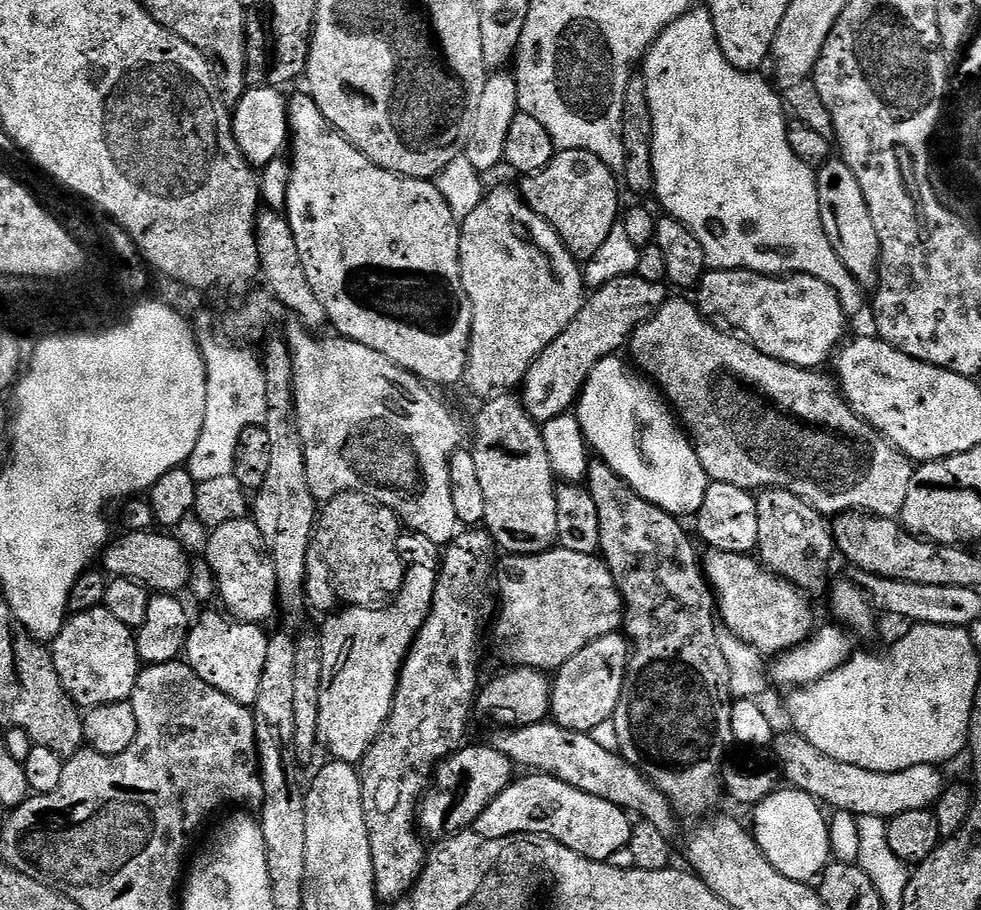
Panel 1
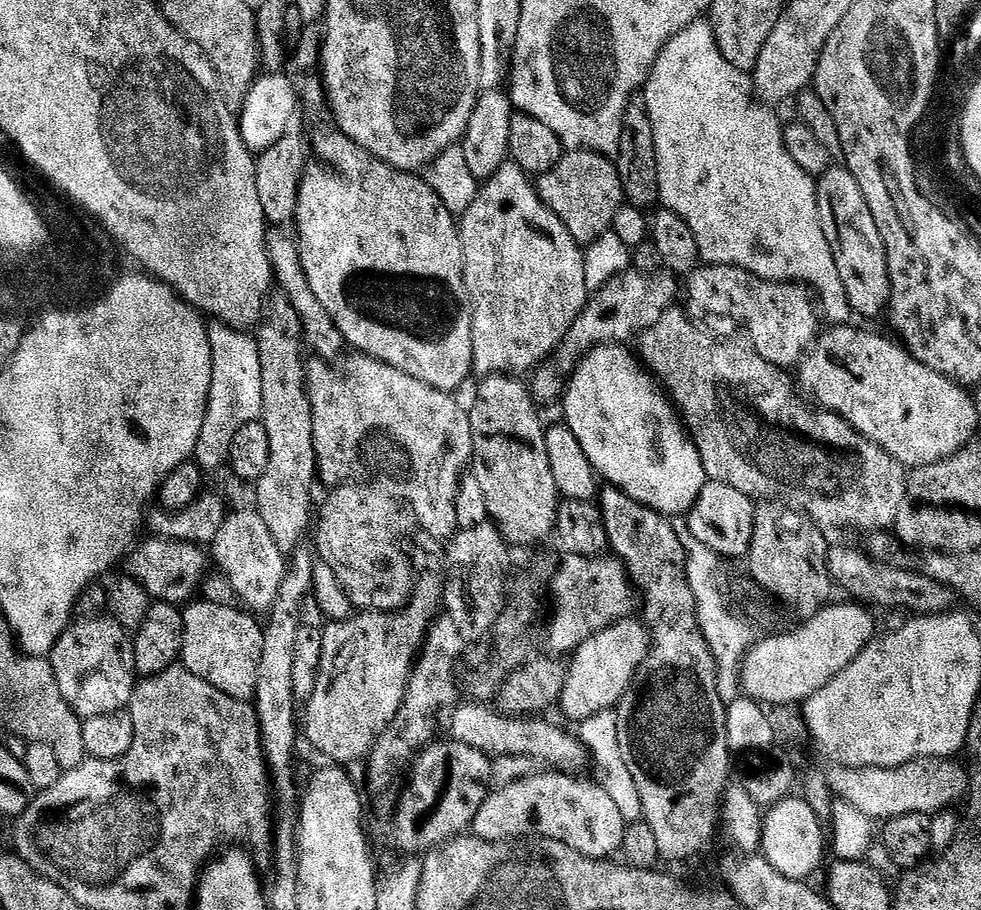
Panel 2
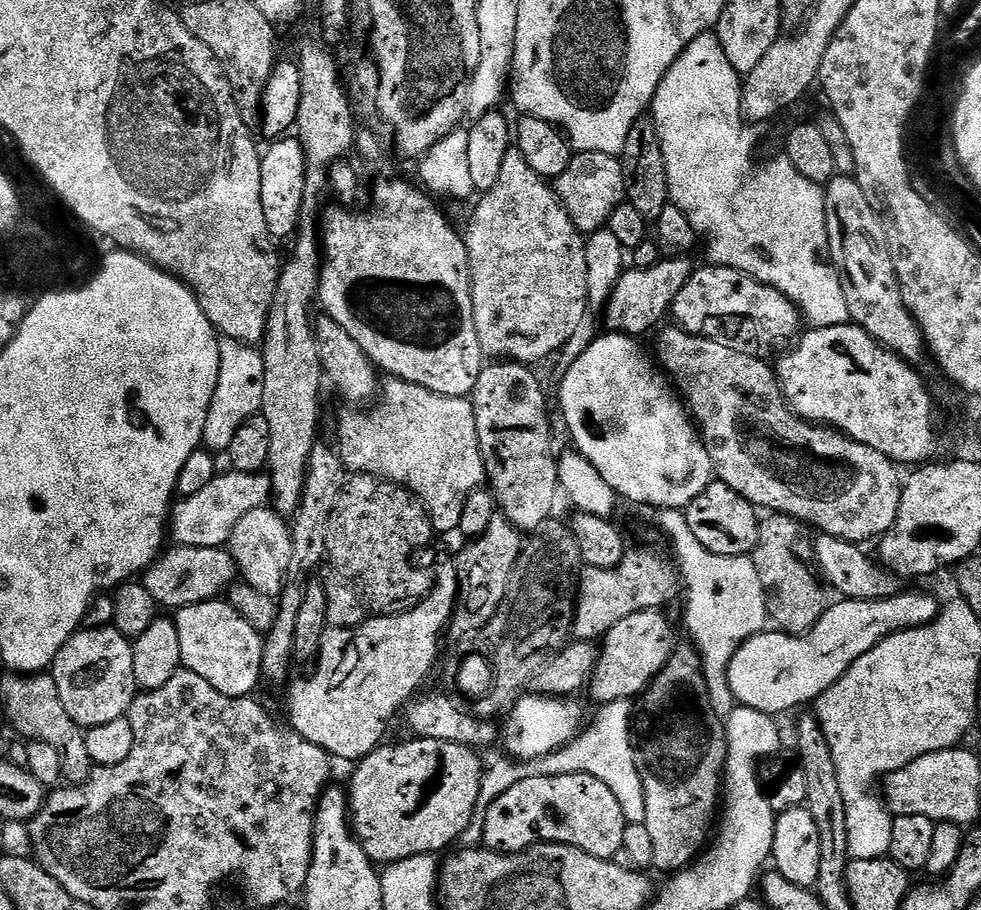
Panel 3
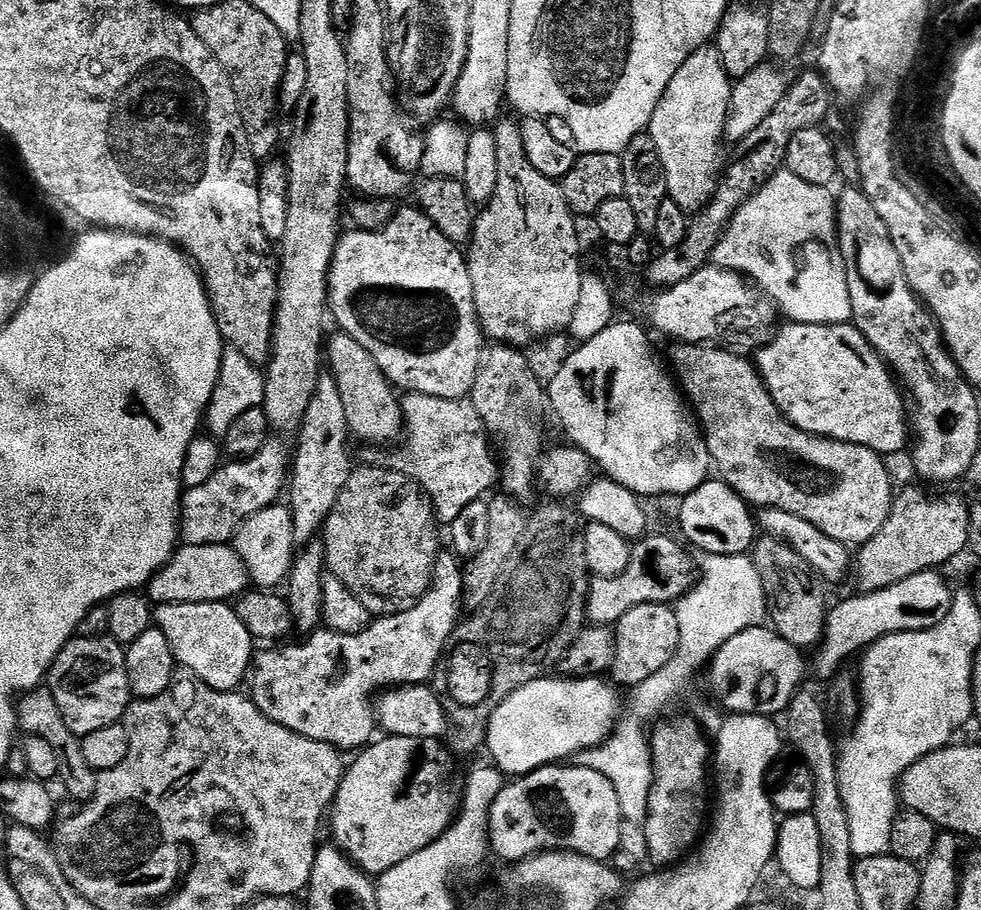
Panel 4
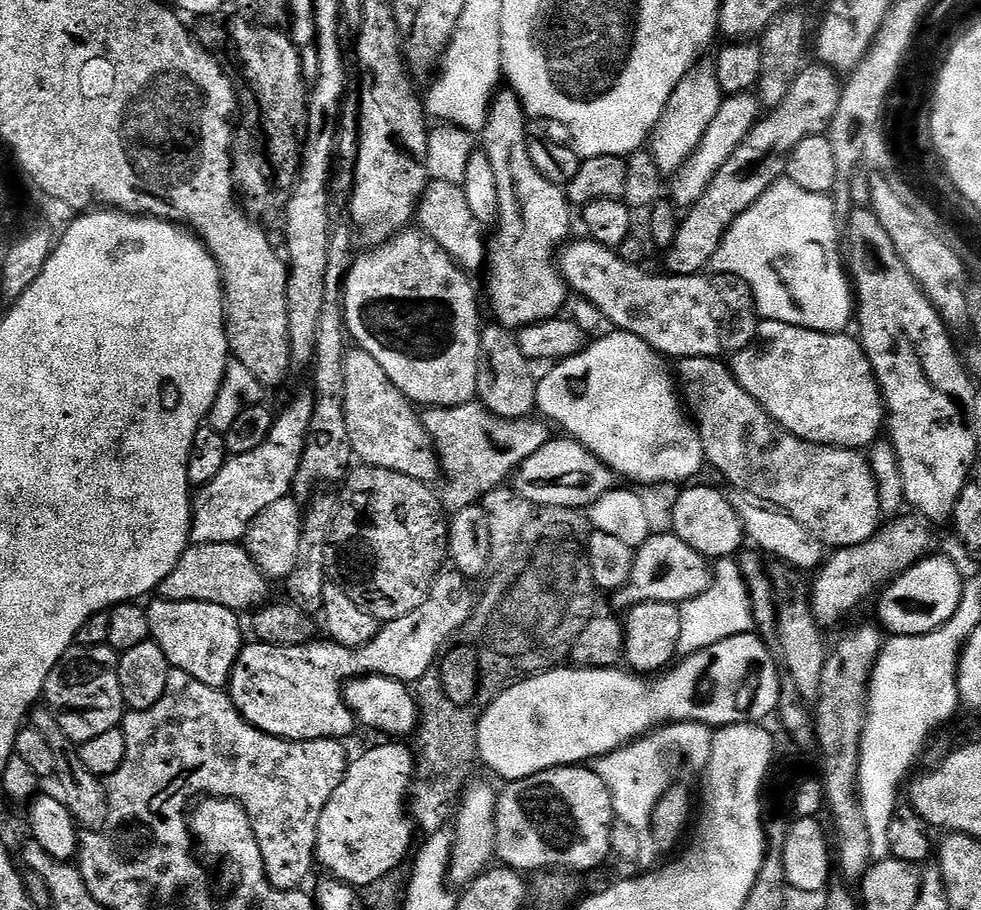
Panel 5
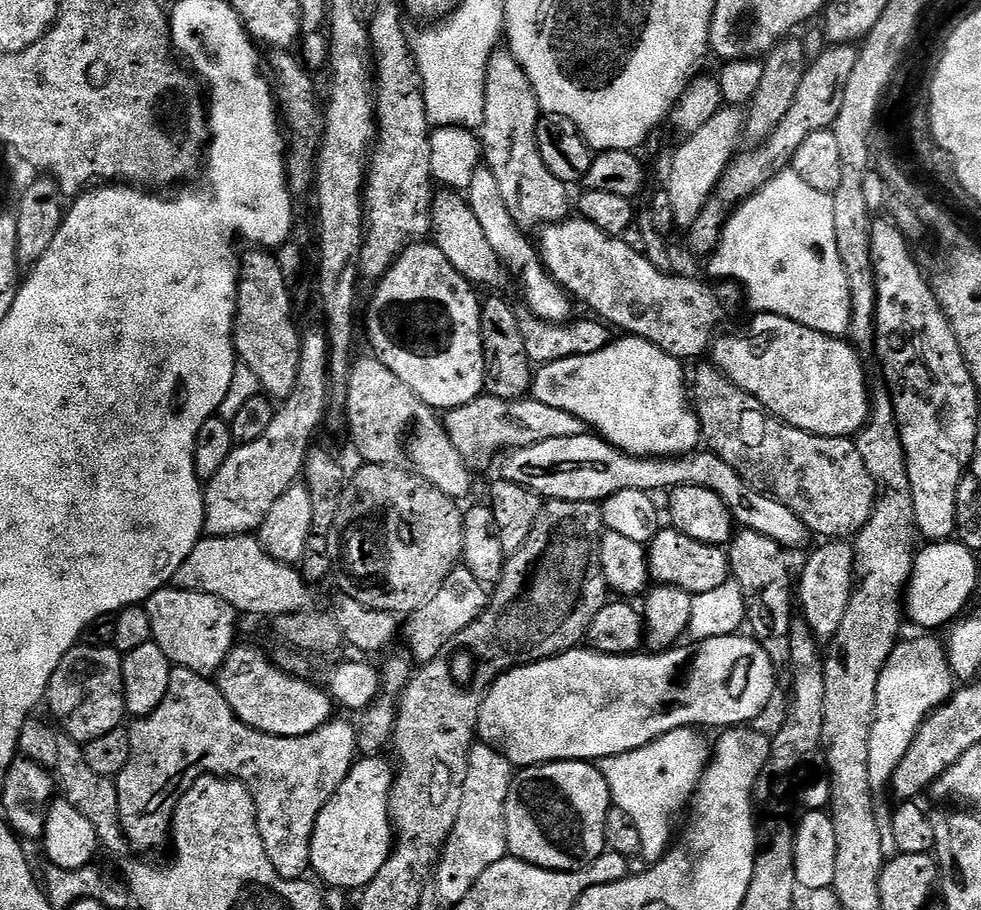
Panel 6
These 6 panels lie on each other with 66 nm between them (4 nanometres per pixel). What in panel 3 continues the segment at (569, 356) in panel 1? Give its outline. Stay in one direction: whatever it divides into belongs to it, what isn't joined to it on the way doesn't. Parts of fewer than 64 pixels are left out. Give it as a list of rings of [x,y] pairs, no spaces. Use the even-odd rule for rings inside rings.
[[[664,258],[649,268],[629,267],[617,279],[612,291],[607,293],[608,305],[604,308],[604,320],[613,333],[643,338],[663,316],[667,317],[672,304],[678,298],[682,286],[692,277],[694,264],[688,258]]]

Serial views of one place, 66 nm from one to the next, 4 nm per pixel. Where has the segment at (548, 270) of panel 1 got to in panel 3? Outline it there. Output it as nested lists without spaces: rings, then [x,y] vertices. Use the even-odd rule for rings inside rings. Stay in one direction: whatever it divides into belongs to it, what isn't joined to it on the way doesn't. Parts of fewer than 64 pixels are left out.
[[[516,147],[508,149],[506,158],[502,161],[502,171],[498,174],[498,182],[488,192],[483,193],[475,201],[476,209],[468,220],[468,229],[463,229],[464,245],[468,251],[468,277],[472,279],[472,305],[474,306],[474,326],[478,330],[478,342],[481,353],[485,357],[501,360],[515,360],[517,364],[533,366],[540,359],[546,358],[546,354],[557,354],[560,348],[570,338],[574,330],[578,330],[584,323],[584,315],[588,312],[590,297],[587,294],[587,268],[586,250],[584,249],[585,237],[574,226],[570,214],[562,206],[562,202],[556,196],[555,187],[543,176],[534,174],[530,170],[530,164]]]

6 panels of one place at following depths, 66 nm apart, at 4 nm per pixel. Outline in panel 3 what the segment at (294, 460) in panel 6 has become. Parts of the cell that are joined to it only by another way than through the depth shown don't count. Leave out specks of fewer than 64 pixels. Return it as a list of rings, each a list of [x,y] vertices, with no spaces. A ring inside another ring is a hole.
[[[225,471],[218,474],[198,494],[180,496],[173,503],[166,525],[167,535],[177,548],[198,546],[199,548],[224,548],[232,537],[234,526],[250,510],[258,510],[269,503],[272,478],[264,472]]]

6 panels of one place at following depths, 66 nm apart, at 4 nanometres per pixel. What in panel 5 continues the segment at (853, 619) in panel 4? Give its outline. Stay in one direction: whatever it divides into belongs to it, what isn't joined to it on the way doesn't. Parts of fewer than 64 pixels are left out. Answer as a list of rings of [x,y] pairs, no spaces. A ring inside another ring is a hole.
[[[929,555],[927,558],[920,560],[912,568],[907,568],[901,576],[897,576],[883,589],[879,595],[880,600],[880,617],[879,623],[892,636],[921,636],[922,634],[930,634],[934,630],[938,630],[946,622],[950,622],[950,618],[954,618],[954,614],[958,610],[958,606],[964,597],[964,581],[965,573],[960,573],[960,568],[952,560],[947,560],[944,556]]]

